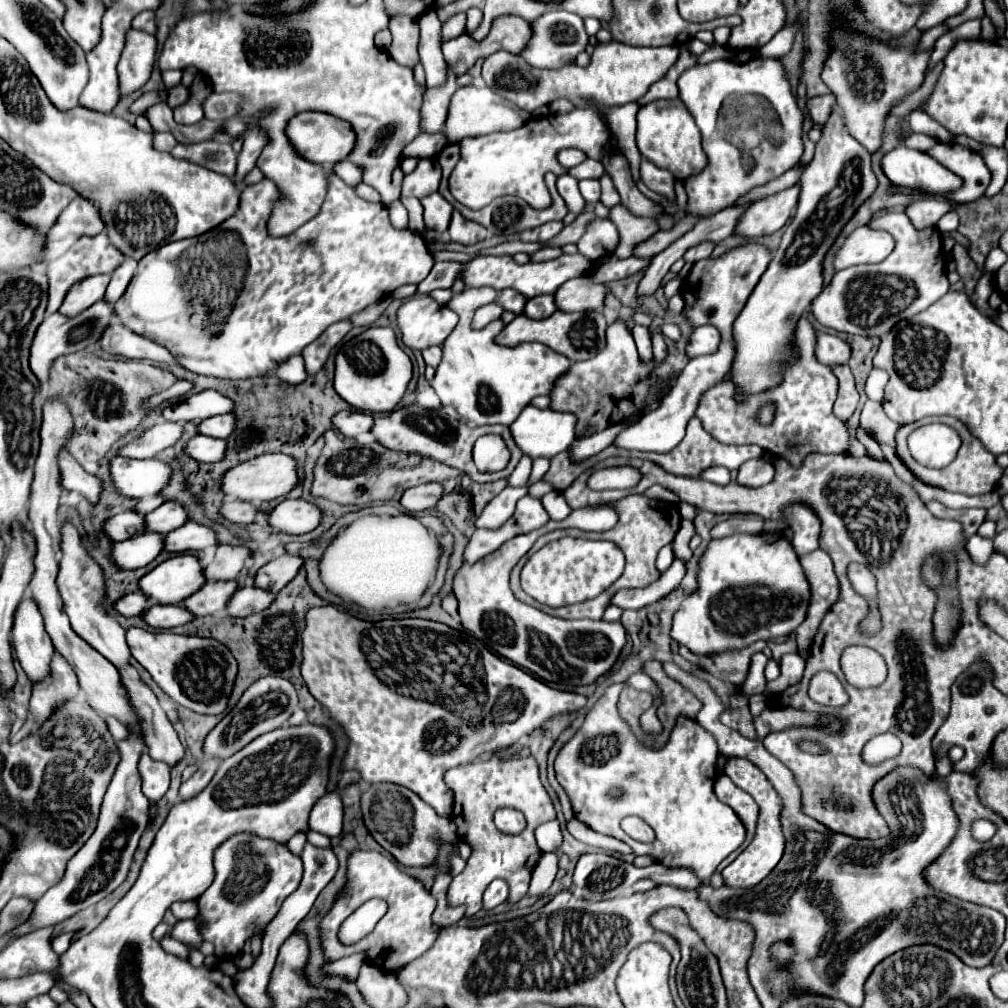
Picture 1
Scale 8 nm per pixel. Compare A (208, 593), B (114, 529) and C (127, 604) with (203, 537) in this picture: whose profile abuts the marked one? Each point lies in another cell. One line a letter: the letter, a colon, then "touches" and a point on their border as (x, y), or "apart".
A: apart
B: apart
C: apart

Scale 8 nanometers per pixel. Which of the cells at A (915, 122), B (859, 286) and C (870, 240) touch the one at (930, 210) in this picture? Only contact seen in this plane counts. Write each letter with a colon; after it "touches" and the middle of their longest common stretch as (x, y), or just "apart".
A: apart
B: touches (914, 225)
C: apart

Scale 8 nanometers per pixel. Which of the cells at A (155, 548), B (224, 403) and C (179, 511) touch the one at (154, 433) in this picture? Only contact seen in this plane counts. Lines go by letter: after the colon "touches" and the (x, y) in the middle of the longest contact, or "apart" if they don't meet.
A: apart
B: touches (179, 423)
C: apart

